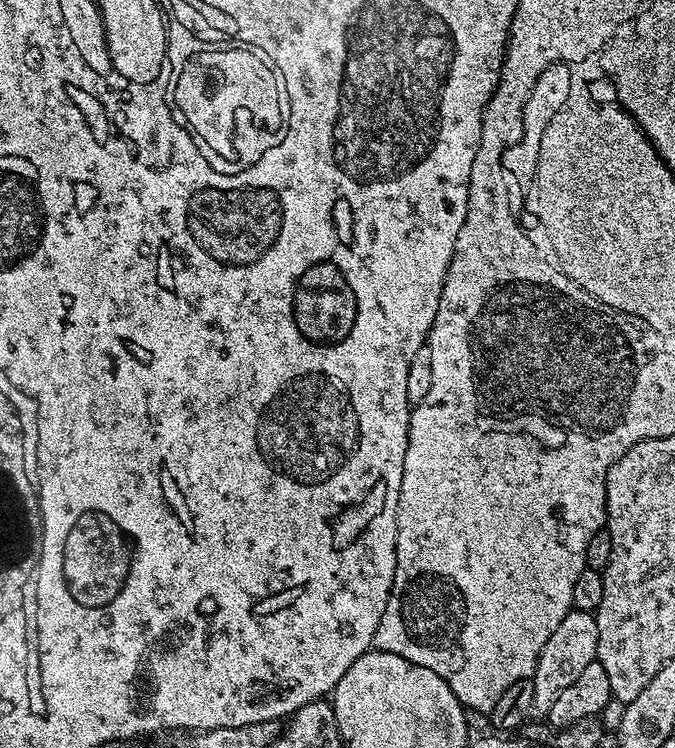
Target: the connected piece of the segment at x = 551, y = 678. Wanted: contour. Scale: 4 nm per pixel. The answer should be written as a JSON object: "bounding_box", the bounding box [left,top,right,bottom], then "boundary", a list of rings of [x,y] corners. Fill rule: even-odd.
{"bounding_box":[530,610,598,717],"boundary":[[[575,610],[568,612],[566,618],[562,618],[558,630],[554,630],[554,634],[550,634],[546,646],[542,646],[542,654],[536,663],[536,672],[530,677],[534,686],[534,700],[531,711],[533,717],[547,717],[550,706],[554,706],[554,698],[558,698],[558,694],[562,694],[562,690],[566,690],[566,686],[572,685],[578,679],[578,674],[582,674],[582,670],[586,670],[586,666],[590,666],[590,662],[596,659],[597,650],[598,622],[595,615],[590,612]]]}

